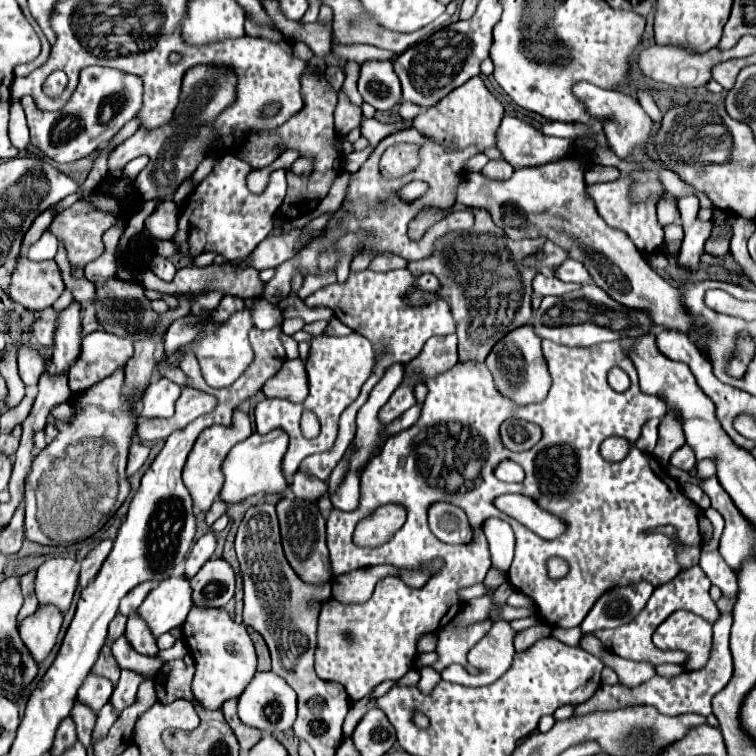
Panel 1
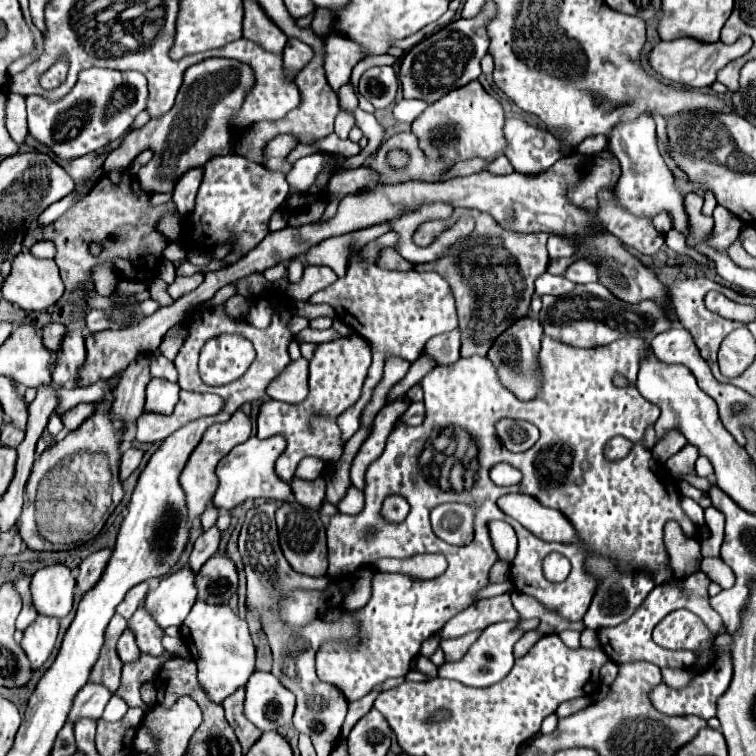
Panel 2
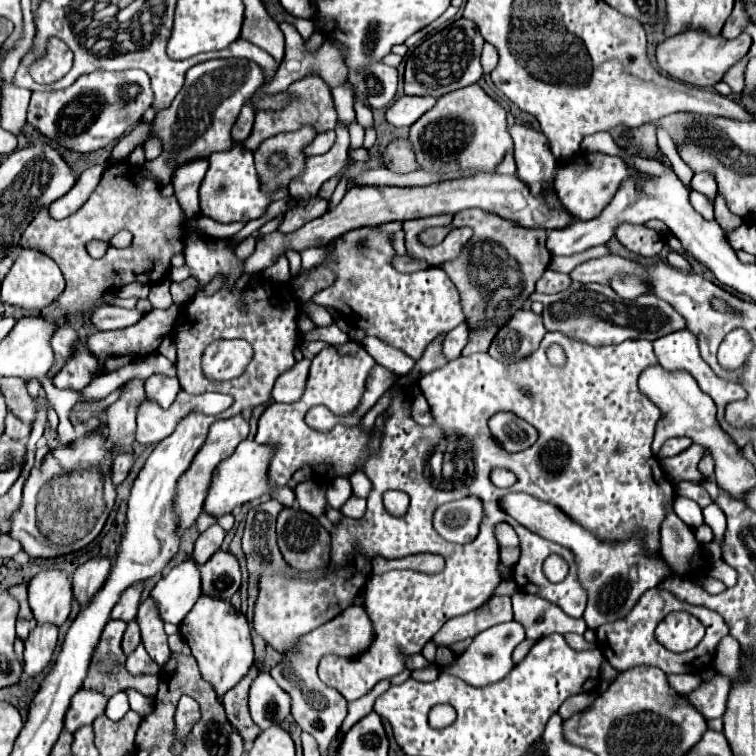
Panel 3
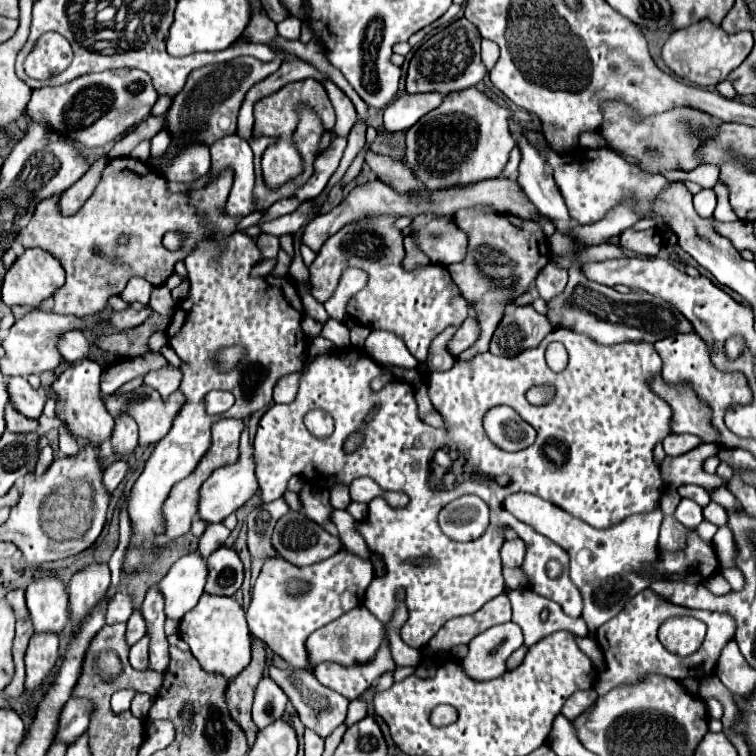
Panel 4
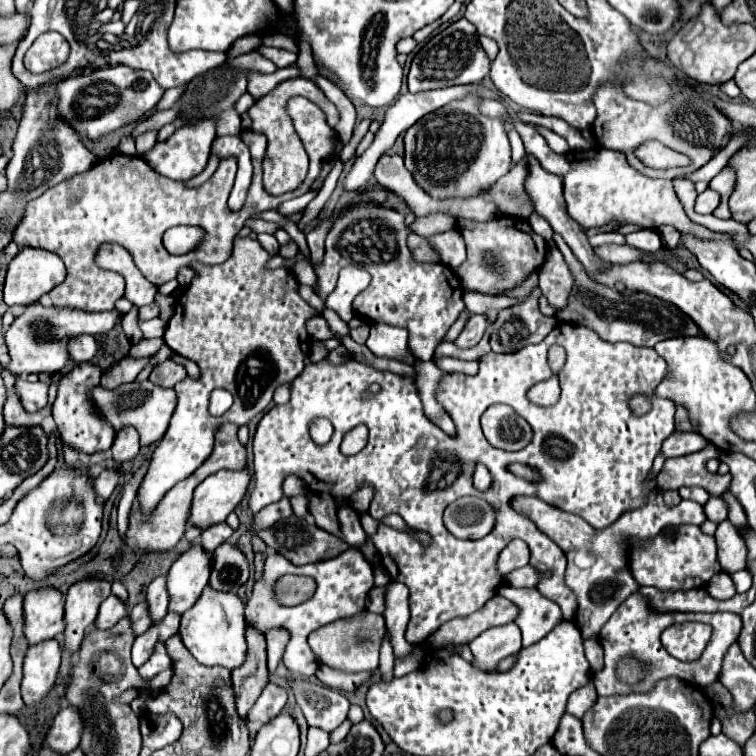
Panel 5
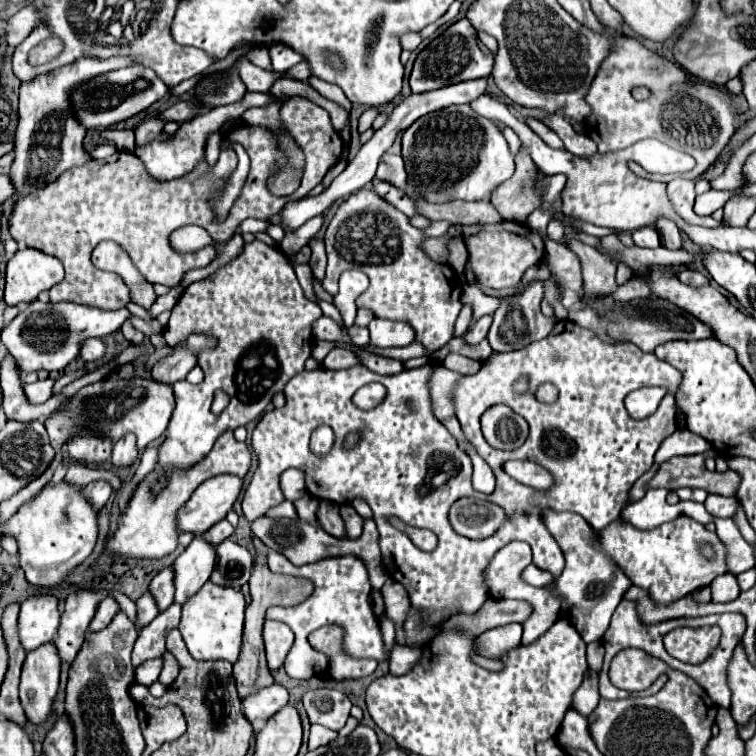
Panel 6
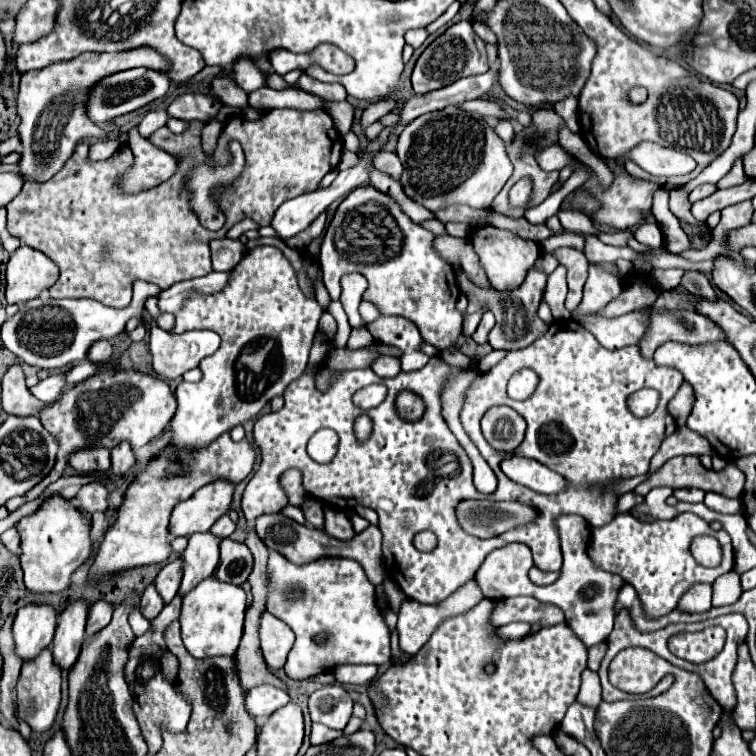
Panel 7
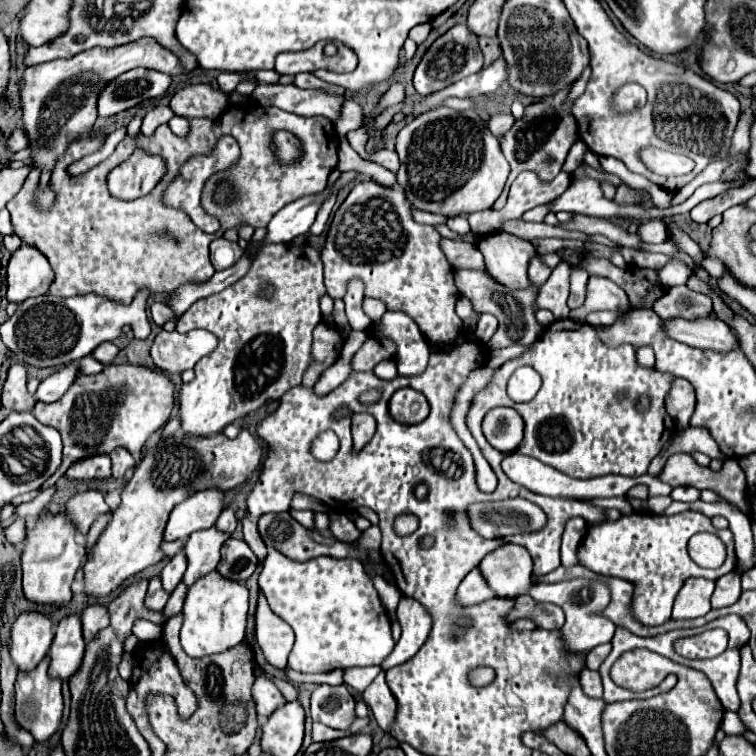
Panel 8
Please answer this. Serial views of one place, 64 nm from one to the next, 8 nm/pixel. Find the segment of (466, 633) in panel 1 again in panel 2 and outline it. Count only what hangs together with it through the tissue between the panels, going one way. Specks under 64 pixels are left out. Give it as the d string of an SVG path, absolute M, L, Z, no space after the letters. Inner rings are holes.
M476 630L476 632L468 632L466 636L460 636L460 638L450 638L450 640L440 640L440 648L444 652L444 658L446 662L456 662L460 660L468 648L478 640L478 636L482 634L482 630Z

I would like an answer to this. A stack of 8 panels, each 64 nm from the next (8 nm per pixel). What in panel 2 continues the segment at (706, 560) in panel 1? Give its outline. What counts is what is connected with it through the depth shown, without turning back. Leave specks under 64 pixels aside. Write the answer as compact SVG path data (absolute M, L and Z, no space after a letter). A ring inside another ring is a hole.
M702 558L702 566L700 570L716 584L720 584L720 588L732 588L734 584L734 572L728 564L722 562L722 558Z

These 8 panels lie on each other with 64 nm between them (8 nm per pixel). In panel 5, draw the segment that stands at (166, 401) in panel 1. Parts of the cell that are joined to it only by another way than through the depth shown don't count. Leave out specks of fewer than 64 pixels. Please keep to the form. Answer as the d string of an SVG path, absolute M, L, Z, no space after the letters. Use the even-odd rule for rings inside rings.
M166 360L158 366L154 366L148 380L154 382L156 386L160 386L160 388L174 388L180 380L184 380L184 376L186 376L184 366L172 362L172 360Z

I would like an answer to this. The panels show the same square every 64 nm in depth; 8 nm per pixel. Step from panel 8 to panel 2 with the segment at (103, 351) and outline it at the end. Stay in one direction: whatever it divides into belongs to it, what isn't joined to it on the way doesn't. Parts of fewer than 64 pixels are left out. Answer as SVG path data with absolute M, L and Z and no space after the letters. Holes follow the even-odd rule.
M50 322L42 328L42 340L44 340L44 346L50 350L50 352L58 352L60 350L60 340L64 336L66 328L64 324L58 324L58 322Z

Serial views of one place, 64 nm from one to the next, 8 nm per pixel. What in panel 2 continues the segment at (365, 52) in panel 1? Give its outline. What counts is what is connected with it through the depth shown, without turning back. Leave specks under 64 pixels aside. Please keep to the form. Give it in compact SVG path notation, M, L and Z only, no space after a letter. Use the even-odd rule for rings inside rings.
M330 32L326 38L326 80L328 84L338 90L348 82L348 74L352 68L364 58L364 52L360 44L350 42L350 38L344 38L336 32Z

